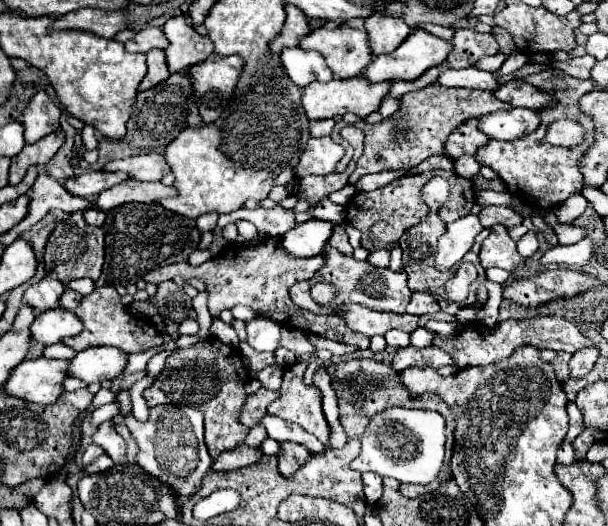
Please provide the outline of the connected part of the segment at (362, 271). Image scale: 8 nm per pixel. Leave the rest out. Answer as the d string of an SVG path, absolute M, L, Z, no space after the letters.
M326 245L326 265L322 271L318 271L312 279L301 281L290 288L290 297L298 307L308 309L316 315L328 315L330 305L318 305L310 297L310 287L316 283L332 283L336 285L336 299L338 303L360 303L364 307L370 307L374 311L394 311L394 313L404 313L408 301L410 301L410 289L406 285L406 273L404 271L392 271L392 269L378 269L372 267L368 261L356 261L354 257L348 257L334 247Z

